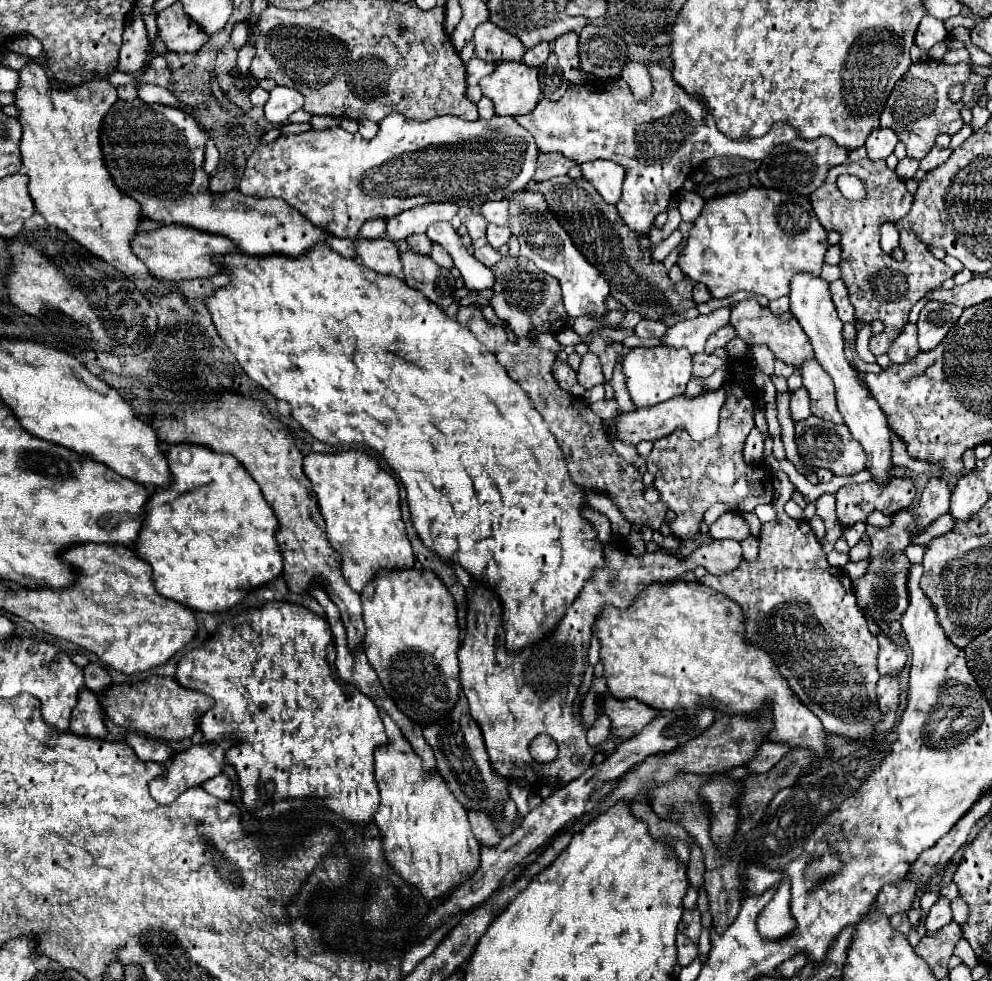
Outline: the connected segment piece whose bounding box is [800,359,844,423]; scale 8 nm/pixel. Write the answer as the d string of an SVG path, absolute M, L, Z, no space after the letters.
M806 359L800 365L800 377L802 385L810 395L810 411L816 417L822 417L832 423L844 423L842 415L838 415L836 399L834 399L834 383L830 383L830 377L814 363L814 359Z

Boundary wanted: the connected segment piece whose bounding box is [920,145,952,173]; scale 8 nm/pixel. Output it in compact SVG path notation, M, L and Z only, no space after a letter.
M934 145L932 147L932 151L920 161L920 169L922 171L932 171L932 169L936 169L938 165L942 165L948 157L950 157L950 153L952 153L952 149L942 149L942 147L938 147L938 145Z

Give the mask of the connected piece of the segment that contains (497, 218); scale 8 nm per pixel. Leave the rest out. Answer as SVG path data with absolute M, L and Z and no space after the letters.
M506 199L504 201L490 201L480 207L480 213L482 213L482 217L486 217L486 221L508 227L508 207L510 207L510 203Z

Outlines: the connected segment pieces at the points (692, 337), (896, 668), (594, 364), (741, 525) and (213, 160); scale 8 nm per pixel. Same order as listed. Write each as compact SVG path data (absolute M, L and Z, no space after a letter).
M722 307L718 311L712 311L710 315L698 315L694 319L680 321L660 337L660 343L676 349L686 347L692 355L702 353L708 335L728 325L728 317L730 317L730 307Z
M878 635L880 653L878 653L878 673L880 675L900 675L906 665L906 647L900 647L892 637Z
M586 353L582 357L580 369L576 373L576 379L578 379L578 383L584 389L592 389L594 385L600 385L602 383L602 369L600 369L600 363L598 363L598 357L596 355Z
M728 511L722 517L718 517L712 525L710 525L710 537L712 539L744 539L748 537L748 525L744 523L744 519L736 513L736 511Z
M210 141L208 145L206 145L206 161L204 161L204 171L206 173L212 173L214 169L216 169L216 165L218 165L218 149L214 147L214 141Z

